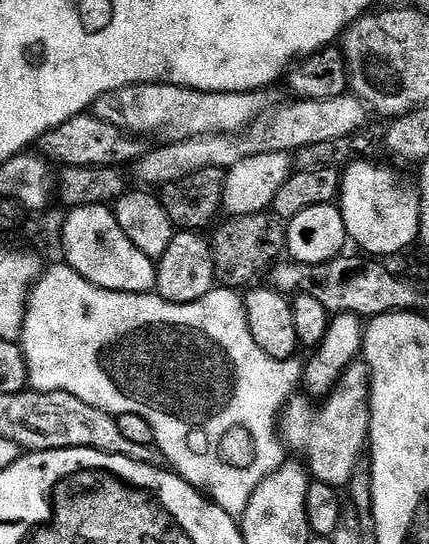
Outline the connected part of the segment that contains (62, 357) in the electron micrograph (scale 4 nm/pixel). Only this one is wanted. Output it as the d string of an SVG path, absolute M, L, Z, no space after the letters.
M59 264L54 266L49 273L47 270L32 286L26 304L22 326L22 348L24 359L28 364L29 386L38 393L69 393L82 399L82 403L90 403L90 407L98 407L113 415L122 413L142 415L142 419L146 419L146 423L150 423L150 427L154 427L155 448L163 453L165 462L168 462L171 468L195 489L206 491L207 496L219 509L225 509L234 519L243 518L246 507L250 503L250 497L254 495L257 487L271 473L277 473L280 466L285 464L286 449L278 436L278 418L281 416L284 406L301 388L305 362L299 356L292 357L288 361L270 359L266 355L266 351L262 351L262 347L258 347L258 343L254 343L254 335L250 335L248 309L244 305L243 296L235 288L217 287L194 303L175 305L152 293L119 293L109 289L99 289L94 283L90 283L85 277L68 268L67 264Z

